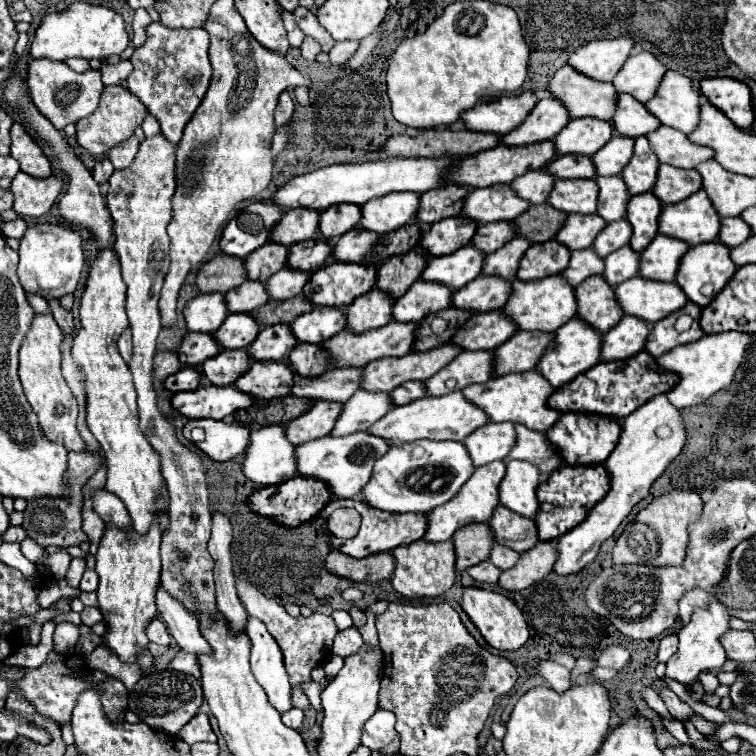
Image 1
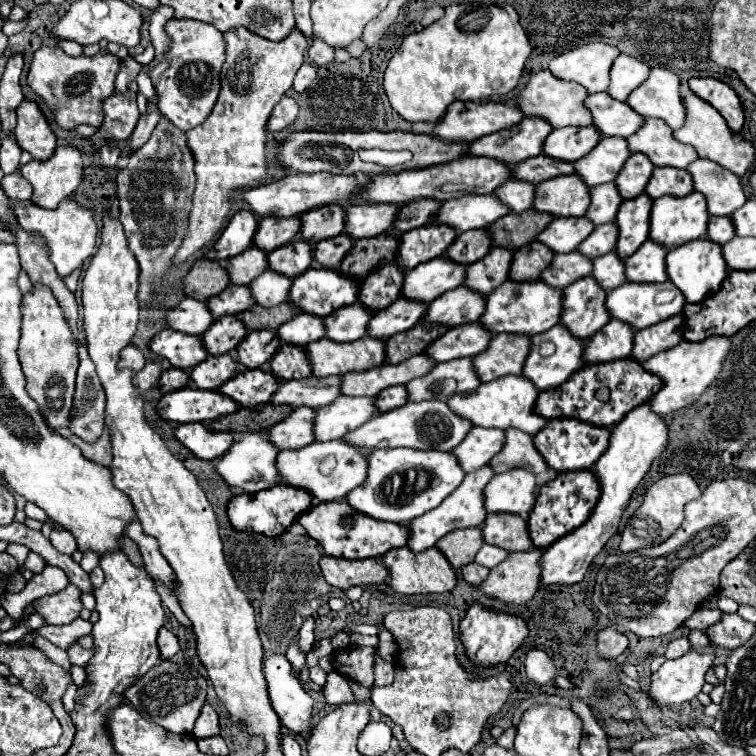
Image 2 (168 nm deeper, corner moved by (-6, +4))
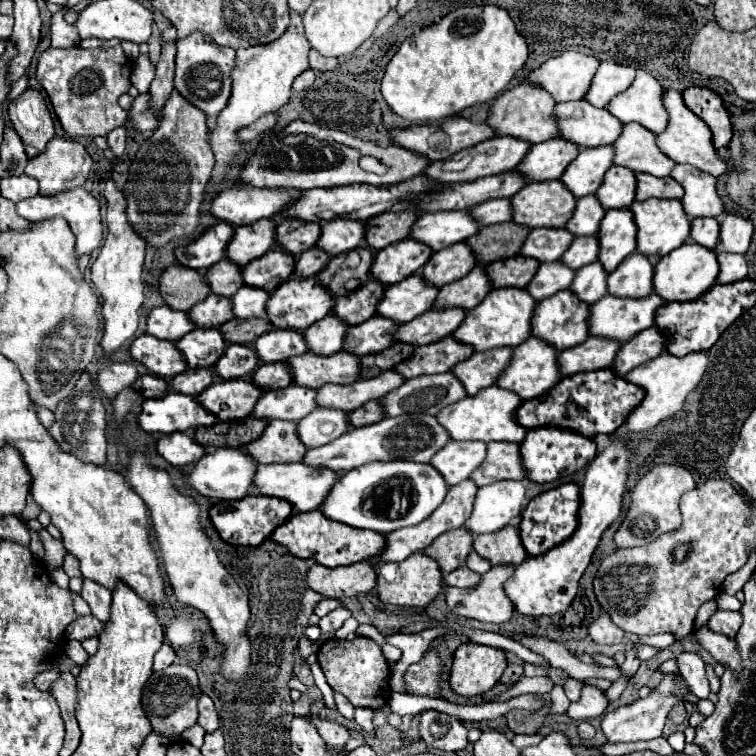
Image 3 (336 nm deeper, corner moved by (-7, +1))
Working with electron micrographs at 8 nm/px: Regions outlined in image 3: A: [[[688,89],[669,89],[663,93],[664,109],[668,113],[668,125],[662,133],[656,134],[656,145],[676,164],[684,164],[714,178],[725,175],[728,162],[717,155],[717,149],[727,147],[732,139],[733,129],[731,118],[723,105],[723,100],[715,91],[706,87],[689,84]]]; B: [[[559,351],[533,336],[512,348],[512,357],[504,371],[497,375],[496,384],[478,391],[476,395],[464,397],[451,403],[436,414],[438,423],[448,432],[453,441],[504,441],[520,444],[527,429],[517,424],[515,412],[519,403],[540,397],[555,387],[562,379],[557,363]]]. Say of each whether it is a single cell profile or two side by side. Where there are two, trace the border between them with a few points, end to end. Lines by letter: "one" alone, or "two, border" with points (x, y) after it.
A: two, border (682, 90), (683, 102), (709, 129), (711, 143), (716, 149)
B: two, border (495, 385), (502, 389), (511, 390), (522, 401)

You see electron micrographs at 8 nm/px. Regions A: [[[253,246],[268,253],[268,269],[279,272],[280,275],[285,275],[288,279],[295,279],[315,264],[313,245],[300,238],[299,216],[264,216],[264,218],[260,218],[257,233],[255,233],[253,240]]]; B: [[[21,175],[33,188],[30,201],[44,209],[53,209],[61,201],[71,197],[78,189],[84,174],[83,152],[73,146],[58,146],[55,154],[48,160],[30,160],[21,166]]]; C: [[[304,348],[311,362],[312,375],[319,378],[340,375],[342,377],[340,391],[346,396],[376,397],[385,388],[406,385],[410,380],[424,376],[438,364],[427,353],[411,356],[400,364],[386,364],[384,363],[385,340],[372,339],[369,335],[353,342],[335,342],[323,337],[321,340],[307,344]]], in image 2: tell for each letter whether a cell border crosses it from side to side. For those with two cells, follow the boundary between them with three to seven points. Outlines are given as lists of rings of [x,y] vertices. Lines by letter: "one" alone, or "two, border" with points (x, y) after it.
A: two, border (299, 238), (296, 237), (268, 253)
B: one
C: two, border (383, 363), (365, 370), (348, 371), (341, 376)

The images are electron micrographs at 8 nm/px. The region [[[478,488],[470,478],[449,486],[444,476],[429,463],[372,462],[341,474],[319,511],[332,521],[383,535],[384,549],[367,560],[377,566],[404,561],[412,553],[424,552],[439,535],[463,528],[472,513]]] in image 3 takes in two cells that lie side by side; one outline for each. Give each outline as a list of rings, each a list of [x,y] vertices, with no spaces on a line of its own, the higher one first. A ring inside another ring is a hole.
[[[372,462],[341,474],[320,504],[319,511],[332,521],[384,536],[423,522],[444,501],[448,488],[444,476],[429,463]]]
[[[470,478],[461,481],[461,483],[458,483],[457,485],[449,486],[448,494],[444,497],[444,501],[434,512],[432,512],[432,515],[428,516],[427,519],[424,519],[423,522],[418,523],[418,525],[392,531],[387,533],[387,535],[384,535],[384,549],[380,554],[376,555],[376,557],[368,559],[367,563],[372,566],[377,566],[392,561],[404,561],[404,559],[407,559],[412,553],[424,552],[426,547],[428,547],[436,537],[439,537],[439,535],[452,531],[453,529],[463,528],[464,523],[468,521],[468,518],[472,513],[478,488],[479,487],[477,487]]]

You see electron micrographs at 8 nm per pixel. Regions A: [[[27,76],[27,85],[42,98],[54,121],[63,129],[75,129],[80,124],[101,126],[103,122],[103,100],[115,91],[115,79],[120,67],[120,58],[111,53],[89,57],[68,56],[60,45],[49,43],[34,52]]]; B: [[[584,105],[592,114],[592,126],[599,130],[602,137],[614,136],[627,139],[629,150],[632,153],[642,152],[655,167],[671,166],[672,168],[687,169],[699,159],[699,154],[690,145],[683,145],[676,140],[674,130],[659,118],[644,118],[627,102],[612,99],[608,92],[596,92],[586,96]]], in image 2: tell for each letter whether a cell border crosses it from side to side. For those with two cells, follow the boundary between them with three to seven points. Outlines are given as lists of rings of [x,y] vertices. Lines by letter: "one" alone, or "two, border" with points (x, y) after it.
A: one
B: two, border (644, 118), (638, 130), (626, 138)

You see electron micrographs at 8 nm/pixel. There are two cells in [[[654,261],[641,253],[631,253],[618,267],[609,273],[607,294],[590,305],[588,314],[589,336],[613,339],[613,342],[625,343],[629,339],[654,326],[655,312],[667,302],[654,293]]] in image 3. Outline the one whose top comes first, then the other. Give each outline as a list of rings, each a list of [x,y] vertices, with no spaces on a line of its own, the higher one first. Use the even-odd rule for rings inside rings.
[[[631,253],[609,273],[607,294],[628,299],[645,299],[654,291],[654,261],[641,253]]]
[[[654,292],[645,299],[620,298],[606,294],[603,298],[598,299],[596,303],[590,305],[588,314],[589,336],[613,339],[613,342],[625,343],[638,333],[648,329],[648,327],[653,327],[656,309],[666,303],[664,298]]]

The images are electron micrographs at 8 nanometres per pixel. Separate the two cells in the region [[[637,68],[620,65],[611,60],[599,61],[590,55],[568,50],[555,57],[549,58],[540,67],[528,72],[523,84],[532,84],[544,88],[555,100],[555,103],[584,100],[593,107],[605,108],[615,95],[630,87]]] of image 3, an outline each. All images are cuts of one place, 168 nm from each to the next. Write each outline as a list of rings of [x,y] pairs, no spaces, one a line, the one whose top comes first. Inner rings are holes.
[[[568,50],[528,72],[523,84],[544,88],[555,103],[583,100],[600,62],[590,55]]]
[[[611,60],[600,62],[583,100],[591,103],[593,107],[607,107],[615,95],[630,87],[636,71],[635,67],[613,63]]]

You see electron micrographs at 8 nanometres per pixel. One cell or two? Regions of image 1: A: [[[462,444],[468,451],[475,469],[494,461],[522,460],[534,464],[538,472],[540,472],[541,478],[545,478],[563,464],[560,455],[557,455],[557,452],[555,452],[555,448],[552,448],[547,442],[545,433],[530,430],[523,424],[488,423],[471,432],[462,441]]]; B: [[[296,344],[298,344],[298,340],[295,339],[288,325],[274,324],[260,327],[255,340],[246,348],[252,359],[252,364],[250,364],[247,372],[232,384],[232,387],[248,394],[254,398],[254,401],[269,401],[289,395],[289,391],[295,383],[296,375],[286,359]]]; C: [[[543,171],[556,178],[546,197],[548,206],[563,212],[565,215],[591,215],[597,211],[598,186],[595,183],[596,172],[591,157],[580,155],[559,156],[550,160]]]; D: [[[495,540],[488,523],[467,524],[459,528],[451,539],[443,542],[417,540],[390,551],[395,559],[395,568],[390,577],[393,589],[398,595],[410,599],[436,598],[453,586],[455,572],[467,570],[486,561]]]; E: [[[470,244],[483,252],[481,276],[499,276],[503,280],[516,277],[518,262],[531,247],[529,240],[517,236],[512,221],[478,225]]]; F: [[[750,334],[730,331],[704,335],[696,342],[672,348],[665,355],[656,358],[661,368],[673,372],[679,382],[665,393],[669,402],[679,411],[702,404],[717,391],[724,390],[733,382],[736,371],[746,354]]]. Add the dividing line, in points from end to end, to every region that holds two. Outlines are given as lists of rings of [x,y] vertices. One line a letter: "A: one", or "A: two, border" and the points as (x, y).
A: two, border (515, 425), (513, 428), (515, 438), (504, 460)
B: two, border (252, 361), (269, 361), (285, 361)
C: two, border (556, 179), (575, 178), (594, 179)
D: two, border (451, 539), (454, 547), (454, 567), (456, 569)
E: two, border (516, 236), (501, 247), (486, 255)
F: one

